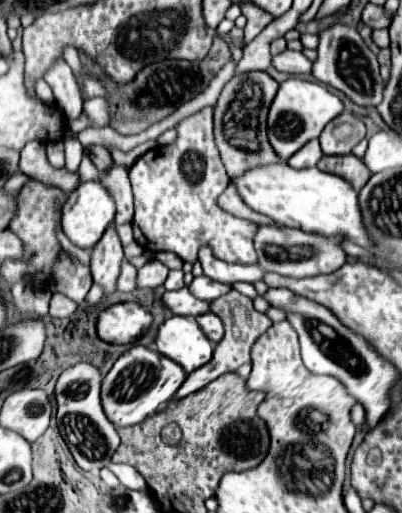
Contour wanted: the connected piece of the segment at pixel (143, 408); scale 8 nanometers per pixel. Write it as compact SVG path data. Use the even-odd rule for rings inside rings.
M134 345L118 357L102 381L102 407L106 417L114 423L114 427L130 427L142 423L146 417L164 409L168 401L172 401L186 377L188 373L178 367L176 361L170 361L170 357L148 347Z

